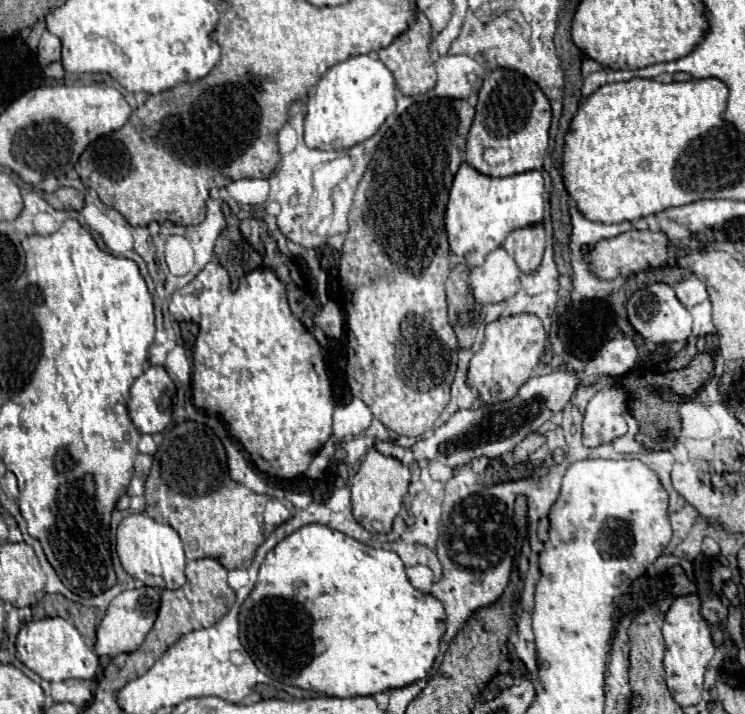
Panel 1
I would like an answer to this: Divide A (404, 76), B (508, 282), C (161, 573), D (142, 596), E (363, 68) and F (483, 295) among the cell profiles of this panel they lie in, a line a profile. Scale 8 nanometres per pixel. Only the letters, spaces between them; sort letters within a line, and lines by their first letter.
A
B F
C
D
E

